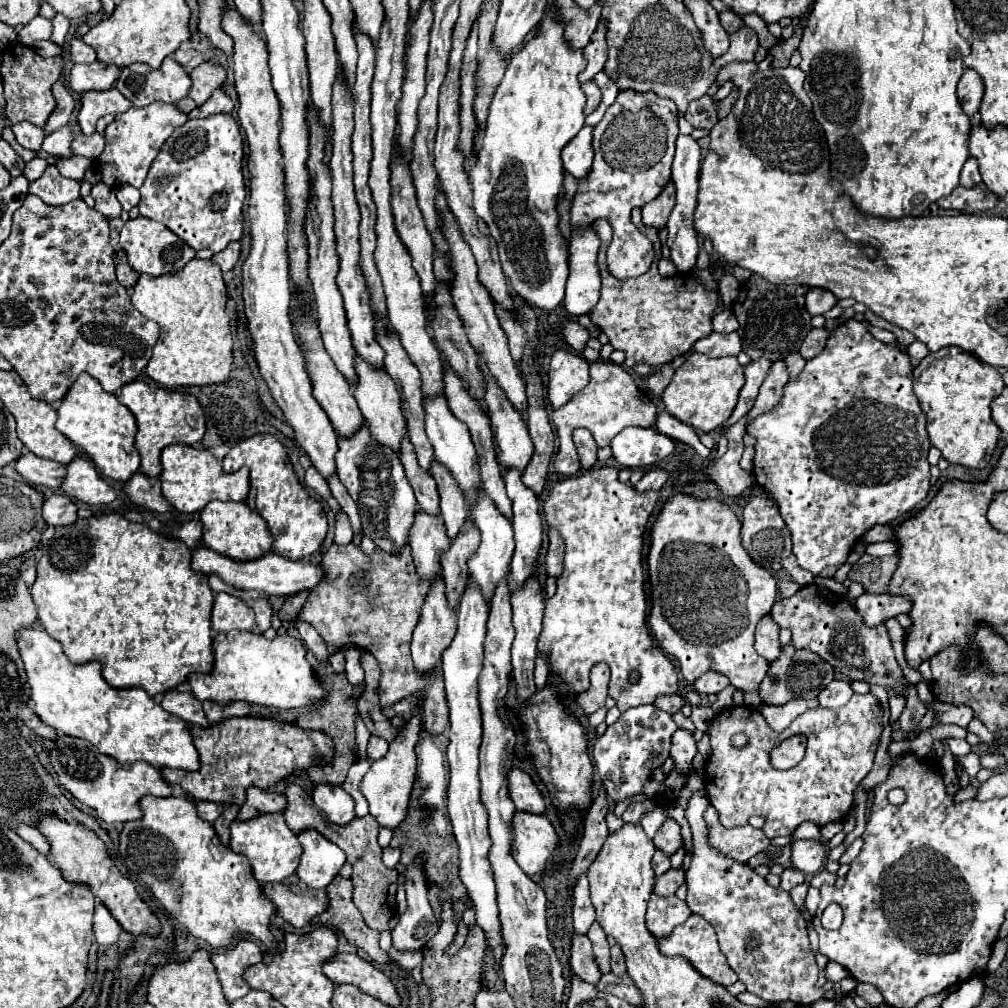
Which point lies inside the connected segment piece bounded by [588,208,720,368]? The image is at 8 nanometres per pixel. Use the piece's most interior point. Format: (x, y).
(652, 319)

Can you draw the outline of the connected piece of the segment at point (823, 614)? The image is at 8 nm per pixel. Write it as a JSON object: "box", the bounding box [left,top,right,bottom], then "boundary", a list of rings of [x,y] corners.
{"box":[770,584,908,696],"boundary":[[[810,584],[800,588],[794,596],[776,602],[770,616],[780,628],[788,628],[792,632],[792,644],[798,646],[798,650],[808,648],[816,652],[850,680],[878,684],[886,690],[892,690],[896,696],[906,696],[908,680],[902,676],[902,670],[896,662],[886,626],[866,626],[862,616],[854,614],[854,608],[836,608],[838,600],[840,596],[834,592]]]}

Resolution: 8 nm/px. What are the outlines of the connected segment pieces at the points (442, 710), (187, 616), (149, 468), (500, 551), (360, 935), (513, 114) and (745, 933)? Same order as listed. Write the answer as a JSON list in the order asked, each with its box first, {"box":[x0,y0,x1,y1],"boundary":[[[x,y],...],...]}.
[{"box":[292,544,448,734],"boundary":[[[332,544],[324,554],[322,566],[330,570],[326,582],[316,586],[298,616],[292,622],[308,622],[324,638],[330,656],[342,648],[354,646],[376,656],[382,668],[380,704],[392,706],[409,695],[422,698],[424,726],[430,734],[442,734],[448,726],[448,706],[442,690],[442,670],[434,668],[430,674],[420,674],[410,658],[412,630],[418,624],[418,614],[426,598],[430,582],[416,574],[410,548],[404,546],[398,554],[380,548],[374,554],[364,554],[360,546]]]},{"box":[32,514,214,696],"boundary":[[[100,514],[100,516],[92,516],[88,520],[76,520],[70,526],[62,526],[56,528],[54,538],[42,548],[42,558],[38,562],[38,578],[34,582],[32,590],[32,600],[38,608],[38,618],[40,618],[40,626],[56,640],[62,644],[64,654],[70,662],[74,664],[86,664],[86,662],[100,662],[102,664],[102,672],[104,672],[104,680],[114,686],[114,688],[142,688],[146,690],[150,696],[168,692],[180,684],[184,684],[188,680],[190,674],[194,672],[202,672],[208,674],[214,666],[214,650],[212,650],[212,622],[210,622],[210,612],[212,612],[212,604],[214,604],[214,594],[208,586],[208,576],[194,572],[190,568],[190,558],[192,552],[190,548],[174,538],[174,536],[164,536],[158,534],[154,530],[150,530],[144,524],[134,524],[128,522],[126,518],[122,518],[120,514]]]},{"box":[118,382,206,476],"boundary":[[[130,382],[122,386],[118,400],[130,408],[130,412],[136,416],[138,434],[136,434],[136,448],[142,456],[140,470],[146,476],[160,476],[162,462],[160,454],[170,444],[186,444],[192,446],[198,440],[202,440],[206,432],[204,412],[198,408],[198,400],[192,394],[180,394],[162,386],[152,386],[146,382]]]},{"box":[468,488,514,598],"boundary":[[[480,488],[478,492],[478,500],[476,504],[468,506],[468,512],[470,512],[470,520],[478,526],[478,530],[482,532],[482,540],[480,540],[480,546],[478,550],[474,552],[474,556],[470,558],[468,562],[468,568],[470,568],[470,578],[474,582],[480,584],[482,592],[484,592],[484,598],[492,598],[494,594],[494,586],[500,582],[500,580],[506,580],[508,578],[508,572],[510,572],[510,558],[512,558],[512,552],[514,552],[514,538],[512,538],[512,524],[510,520],[506,520],[506,516],[496,508],[494,500],[490,500],[486,496],[486,492]]]},{"box":[314,876,390,964],"boundary":[[[336,876],[334,882],[326,888],[330,894],[330,910],[314,918],[314,926],[330,926],[332,930],[340,930],[346,940],[364,952],[376,962],[376,964],[386,964],[390,958],[386,952],[380,950],[378,938],[380,934],[376,930],[370,930],[358,912],[358,908],[352,902],[352,882]]]},{"box":[470,8,586,312],"boundary":[[[554,8],[546,14],[544,22],[542,22],[542,28],[540,28],[540,34],[530,40],[526,46],[520,48],[520,52],[516,52],[510,60],[510,66],[504,74],[504,80],[502,84],[498,86],[496,90],[496,96],[490,104],[490,112],[488,112],[488,124],[486,124],[486,130],[484,130],[484,140],[482,140],[482,150],[478,152],[476,156],[476,166],[470,170],[470,182],[472,182],[472,190],[474,190],[474,212],[478,218],[482,218],[488,228],[490,228],[490,234],[492,238],[496,240],[498,244],[498,252],[500,252],[500,264],[502,264],[502,272],[506,274],[506,278],[510,280],[510,292],[518,298],[522,298],[528,306],[532,308],[540,308],[540,310],[546,310],[546,312],[552,312],[556,310],[556,306],[564,300],[564,284],[566,284],[566,278],[568,278],[568,242],[566,238],[562,236],[560,228],[558,228],[558,222],[560,222],[560,216],[558,216],[558,194],[562,192],[562,186],[564,186],[564,166],[562,166],[562,158],[560,158],[560,152],[562,148],[580,132],[580,128],[584,126],[584,114],[582,114],[582,108],[586,104],[586,96],[582,94],[580,90],[580,82],[578,82],[578,74],[582,72],[582,66],[586,64],[586,60],[582,58],[582,50],[572,50],[566,42],[564,42],[564,24],[562,22],[556,22],[554,20]]]},{"box":[686,792,824,1006],"boundary":[[[696,792],[686,808],[686,820],[694,834],[694,856],[686,872],[686,904],[694,914],[712,924],[722,954],[746,984],[748,992],[774,1004],[792,1000],[804,1006],[824,998],[824,992],[820,988],[816,990],[818,964],[800,910],[794,906],[788,892],[772,888],[746,864],[738,864],[710,848],[708,830],[702,820],[708,804],[706,792]]]}]

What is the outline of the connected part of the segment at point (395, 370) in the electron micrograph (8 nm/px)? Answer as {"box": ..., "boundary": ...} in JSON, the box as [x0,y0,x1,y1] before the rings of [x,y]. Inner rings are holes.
{"box":[374,318,434,470],"boundary":[[[376,318],[374,332],[376,332],[376,342],[378,342],[378,344],[382,346],[382,350],[386,352],[386,356],[384,356],[384,370],[394,378],[394,382],[396,382],[396,386],[398,386],[398,392],[400,392],[402,414],[404,414],[404,418],[406,418],[408,438],[410,438],[410,442],[412,442],[414,448],[416,448],[416,454],[418,454],[418,462],[420,462],[420,466],[422,466],[424,470],[428,470],[428,468],[430,468],[430,462],[434,460],[434,454],[432,454],[434,450],[432,450],[432,446],[430,446],[430,442],[428,442],[428,438],[426,438],[426,432],[424,432],[424,408],[422,408],[420,372],[418,372],[418,368],[410,362],[406,350],[402,348],[402,344],[400,344],[400,340],[398,340],[398,334],[396,334],[390,326],[382,324],[382,322]]]}

